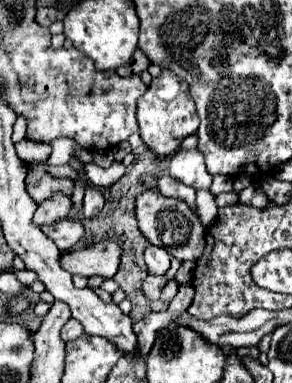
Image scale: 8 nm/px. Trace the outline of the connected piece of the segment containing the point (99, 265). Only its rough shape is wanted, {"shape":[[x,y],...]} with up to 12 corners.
{"shape":[[106,239],[62,253],[72,275],[114,277],[120,247]]}

